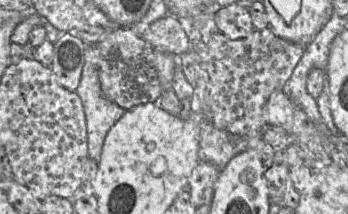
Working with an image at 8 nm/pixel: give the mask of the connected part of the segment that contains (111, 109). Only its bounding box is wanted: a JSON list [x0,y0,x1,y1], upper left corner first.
[76,46,127,161]

